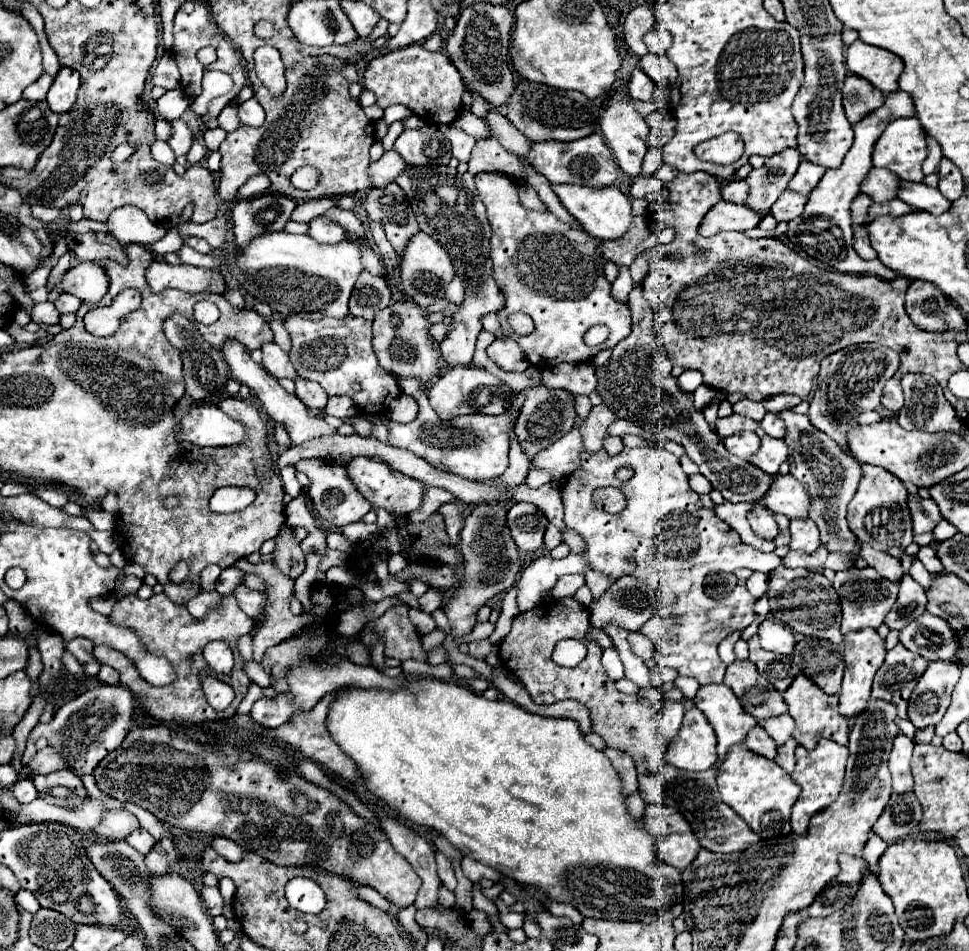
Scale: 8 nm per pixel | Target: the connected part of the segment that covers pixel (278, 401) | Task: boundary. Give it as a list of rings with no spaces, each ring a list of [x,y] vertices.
[[[227,339],[221,351],[223,351],[223,355],[225,355],[225,361],[229,363],[231,377],[233,377],[235,381],[239,381],[241,385],[247,385],[247,387],[259,397],[259,401],[263,403],[263,409],[267,411],[267,415],[271,415],[277,423],[283,423],[283,425],[285,425],[285,429],[289,431],[289,437],[291,437],[293,445],[301,445],[301,443],[307,441],[307,439],[335,433],[335,429],[329,427],[321,417],[309,417],[305,403],[301,403],[295,395],[289,395],[289,393],[277,383],[277,379],[275,379],[271,373],[265,371],[265,367],[257,365],[257,363],[251,359],[249,351],[247,351],[239,341]]]

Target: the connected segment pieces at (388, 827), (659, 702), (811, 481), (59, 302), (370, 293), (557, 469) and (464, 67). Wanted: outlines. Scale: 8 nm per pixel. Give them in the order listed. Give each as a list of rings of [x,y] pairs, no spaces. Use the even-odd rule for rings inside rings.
[[[383,817],[381,825],[385,827],[387,837],[389,837],[391,845],[395,847],[395,851],[399,855],[403,855],[411,863],[415,873],[423,879],[423,885],[421,885],[413,905],[417,909],[435,907],[437,905],[437,885],[441,885],[441,881],[437,877],[433,849],[429,847],[429,843],[423,837],[419,837],[417,833],[413,833],[409,827],[401,825],[395,819]]]
[[[639,687],[639,691],[637,691],[637,693],[653,705],[653,711],[655,711],[657,715],[661,715],[661,711],[663,711],[665,703],[663,703],[663,697],[661,697],[659,689],[655,689],[655,687]]]
[[[779,411],[777,417],[783,419],[787,425],[787,437],[785,437],[785,443],[789,447],[787,463],[791,467],[791,473],[801,483],[805,483],[805,489],[811,497],[809,519],[813,519],[819,529],[821,545],[827,547],[829,553],[833,551],[845,553],[849,563],[855,563],[859,559],[859,539],[851,533],[845,519],[845,511],[861,479],[859,461],[853,455],[841,451],[841,447],[833,439],[829,439],[823,431],[813,427],[807,415],[797,415],[793,411]]]
[[[63,293],[55,299],[55,307],[61,313],[75,313],[79,309],[79,305],[81,305],[81,301],[75,295],[69,295],[69,293]]]
[[[361,271],[349,301],[349,311],[353,317],[373,319],[375,313],[391,305],[391,291],[387,287],[385,277],[371,275],[369,271]]]
[[[575,425],[563,439],[547,447],[545,451],[539,451],[531,465],[535,469],[545,469],[551,479],[563,479],[571,475],[579,467],[579,455],[583,451],[583,439],[579,433],[579,425]]]
[[[477,3],[477,5],[463,7],[457,19],[457,27],[447,41],[449,59],[463,75],[463,81],[469,83],[493,107],[503,107],[515,89],[513,75],[507,63],[511,25],[513,25],[513,15],[505,5]]]

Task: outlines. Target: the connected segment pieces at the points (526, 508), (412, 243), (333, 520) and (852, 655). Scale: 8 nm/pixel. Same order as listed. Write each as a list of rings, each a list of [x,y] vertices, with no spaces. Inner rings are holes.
[[[516,503],[507,513],[507,523],[519,551],[535,551],[543,545],[543,535],[549,521],[535,505]]]
[[[415,233],[407,241],[407,247],[401,255],[399,271],[401,271],[401,281],[399,281],[401,291],[409,299],[413,299],[419,307],[429,307],[435,301],[443,299],[447,283],[455,277],[455,271],[453,271],[453,265],[451,265],[451,259],[449,259],[447,251],[433,237],[429,237],[427,233]]]
[[[301,459],[297,461],[297,471],[303,471],[309,479],[309,497],[313,501],[315,511],[331,525],[335,527],[345,527],[349,523],[361,521],[369,511],[371,511],[371,503],[357,491],[357,487],[353,485],[353,481],[349,479],[347,467],[345,465],[331,465],[323,459]]]
[[[875,629],[851,631],[843,639],[843,659],[845,659],[845,675],[843,675],[843,691],[839,695],[839,713],[847,719],[853,719],[867,709],[873,677],[885,659],[885,641],[877,635]]]

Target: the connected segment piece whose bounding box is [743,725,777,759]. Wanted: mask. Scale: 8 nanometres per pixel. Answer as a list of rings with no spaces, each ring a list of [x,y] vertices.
[[[759,725],[753,727],[753,729],[747,733],[743,745],[745,745],[749,751],[755,751],[757,755],[763,755],[763,757],[767,757],[767,759],[773,759],[773,757],[777,755],[777,747],[775,747],[773,739],[769,739],[769,735],[765,735],[765,731],[763,731]]]

